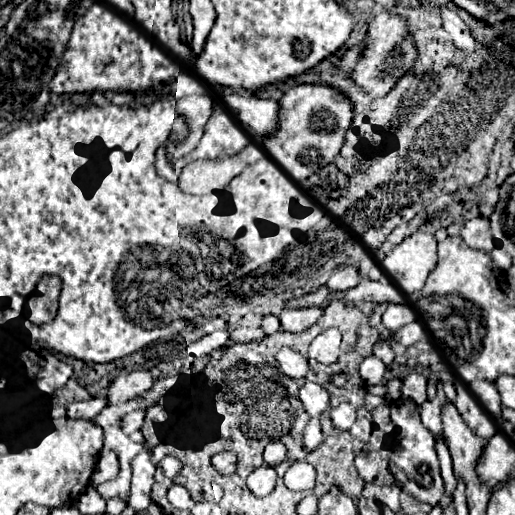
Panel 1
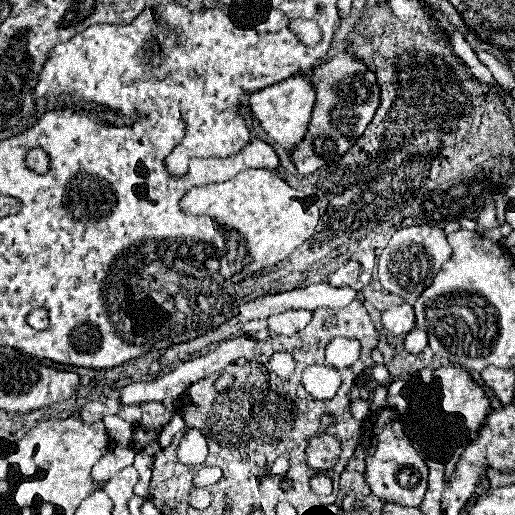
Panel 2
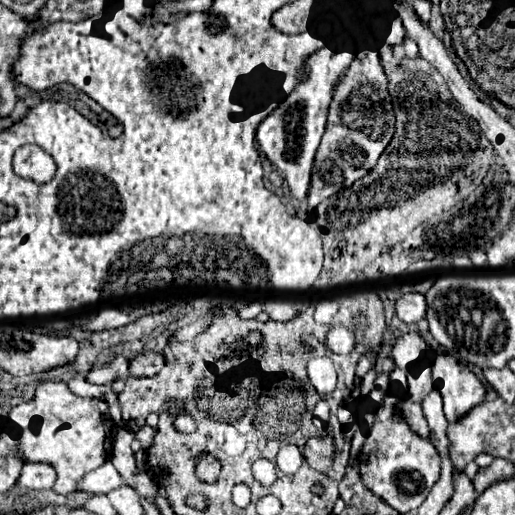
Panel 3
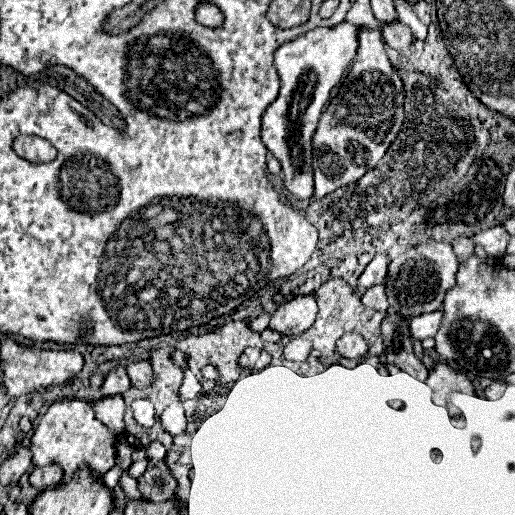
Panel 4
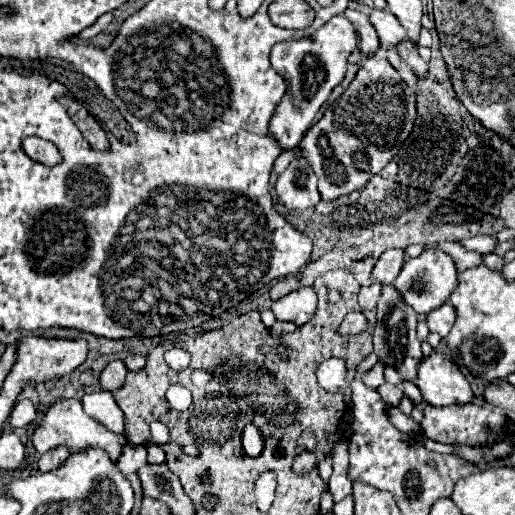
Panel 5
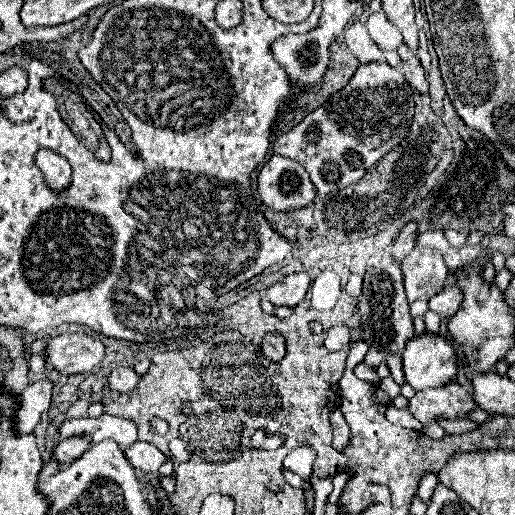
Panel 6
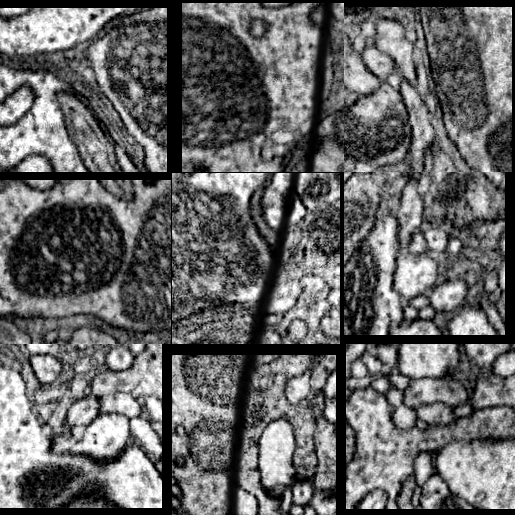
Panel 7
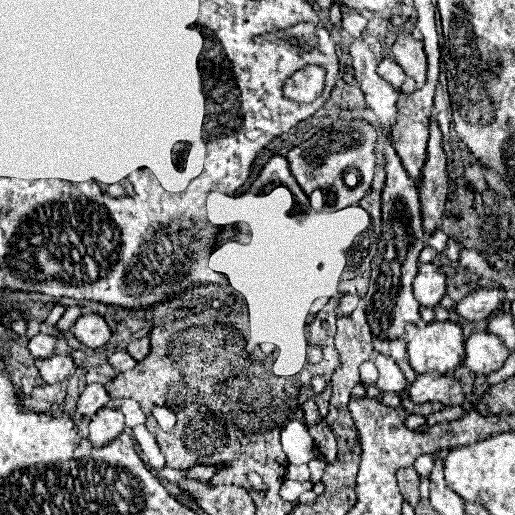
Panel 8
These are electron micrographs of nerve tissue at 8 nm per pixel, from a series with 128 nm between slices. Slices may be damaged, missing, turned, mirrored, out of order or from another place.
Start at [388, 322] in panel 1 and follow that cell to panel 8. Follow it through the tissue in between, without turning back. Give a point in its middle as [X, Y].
[480, 305]

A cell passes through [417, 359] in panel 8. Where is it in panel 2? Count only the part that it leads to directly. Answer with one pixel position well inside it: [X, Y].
[464, 406]

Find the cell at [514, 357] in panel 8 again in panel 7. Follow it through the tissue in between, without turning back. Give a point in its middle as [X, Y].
[509, 365]

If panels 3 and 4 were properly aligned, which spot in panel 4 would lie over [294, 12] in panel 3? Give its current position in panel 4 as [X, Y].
[293, 4]

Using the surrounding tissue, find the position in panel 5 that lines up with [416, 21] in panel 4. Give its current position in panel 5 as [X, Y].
[416, 21]

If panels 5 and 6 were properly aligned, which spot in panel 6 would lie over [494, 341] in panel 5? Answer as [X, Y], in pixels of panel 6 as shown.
[486, 332]

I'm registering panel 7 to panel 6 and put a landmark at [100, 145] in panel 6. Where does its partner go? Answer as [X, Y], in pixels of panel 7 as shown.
[110, 162]

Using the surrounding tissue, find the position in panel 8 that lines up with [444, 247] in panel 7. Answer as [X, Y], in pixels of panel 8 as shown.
[460, 256]

